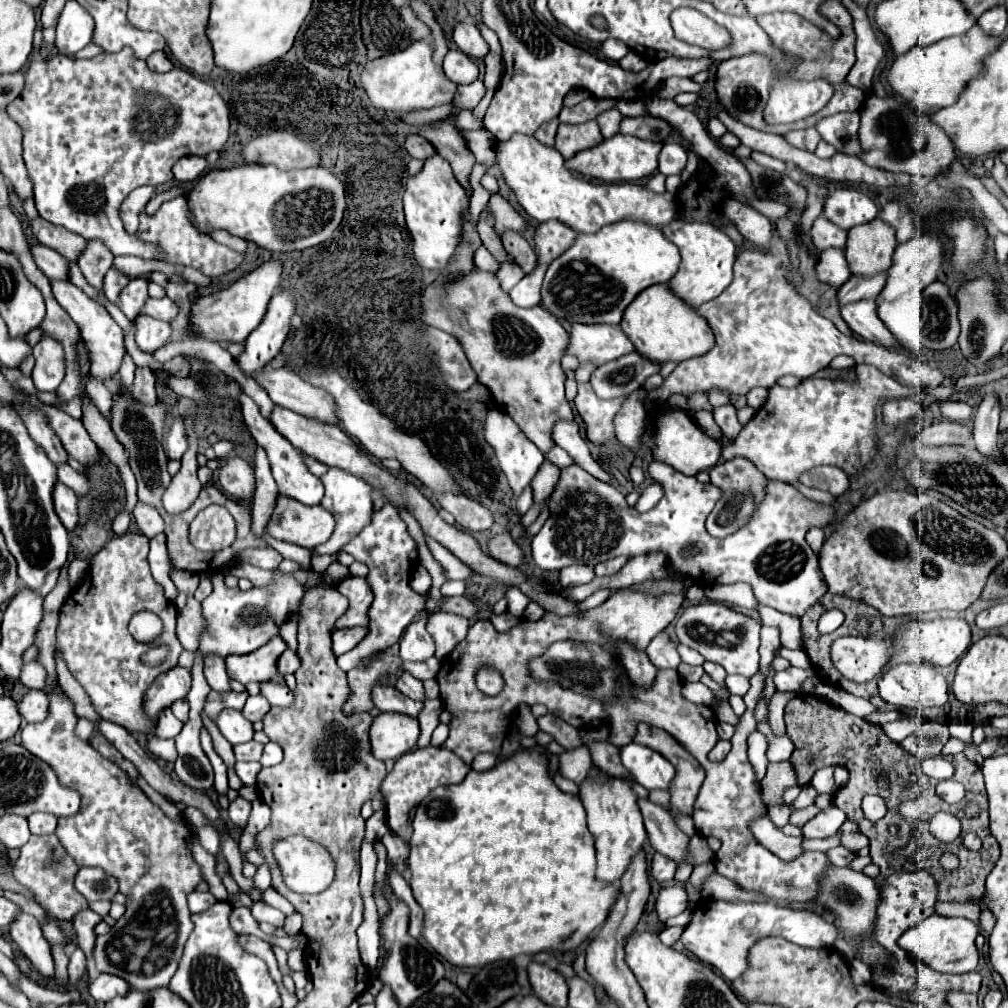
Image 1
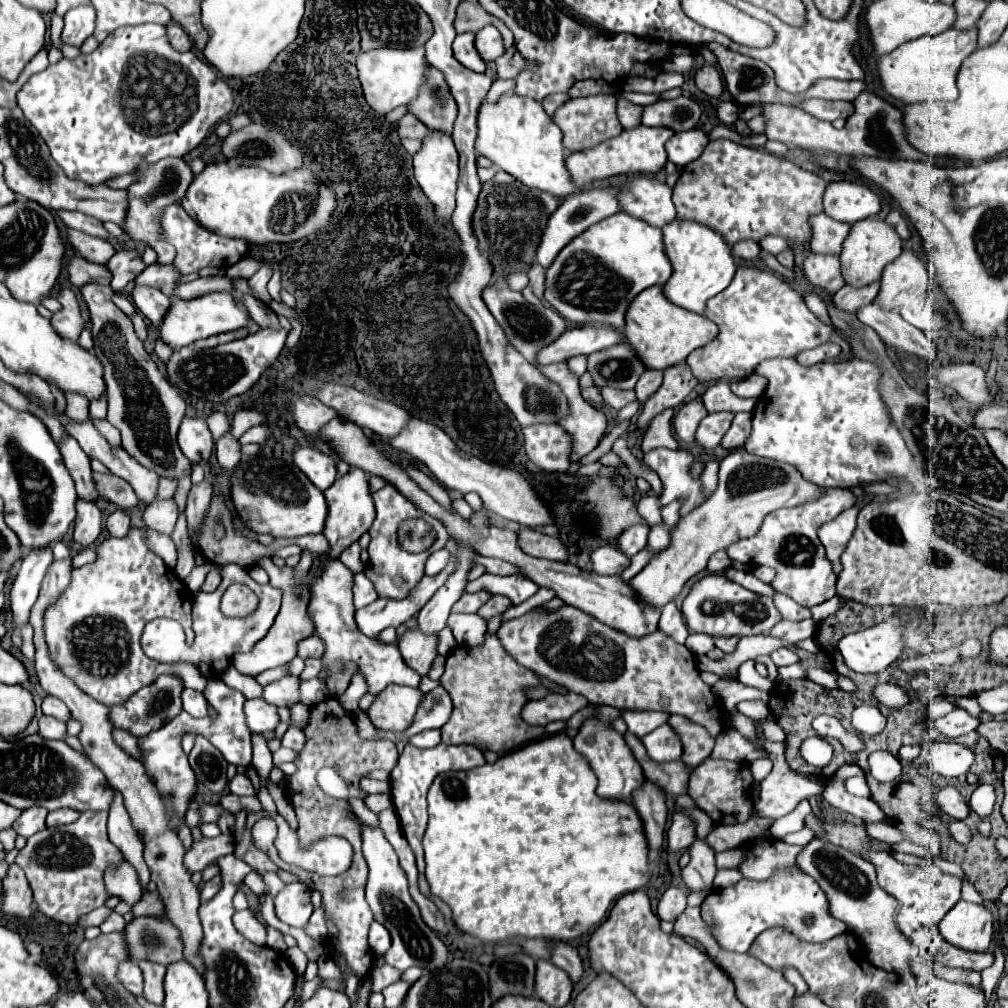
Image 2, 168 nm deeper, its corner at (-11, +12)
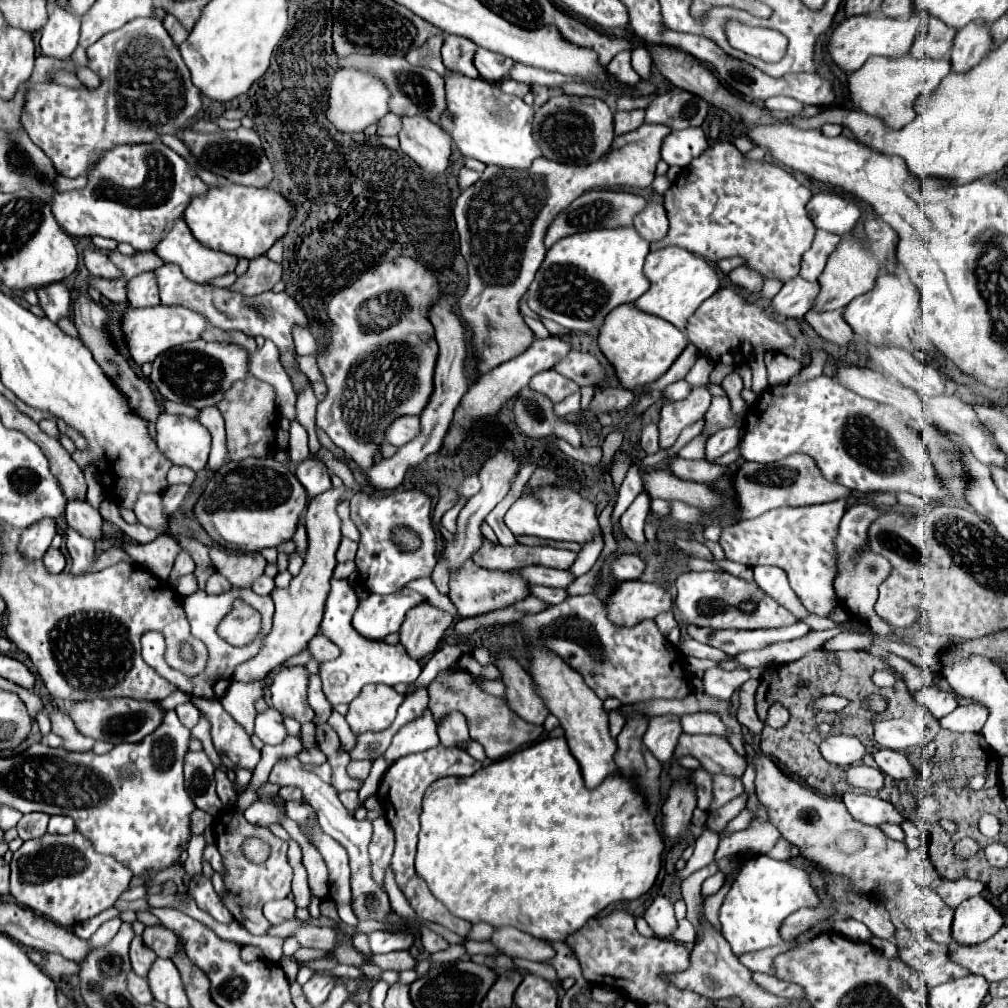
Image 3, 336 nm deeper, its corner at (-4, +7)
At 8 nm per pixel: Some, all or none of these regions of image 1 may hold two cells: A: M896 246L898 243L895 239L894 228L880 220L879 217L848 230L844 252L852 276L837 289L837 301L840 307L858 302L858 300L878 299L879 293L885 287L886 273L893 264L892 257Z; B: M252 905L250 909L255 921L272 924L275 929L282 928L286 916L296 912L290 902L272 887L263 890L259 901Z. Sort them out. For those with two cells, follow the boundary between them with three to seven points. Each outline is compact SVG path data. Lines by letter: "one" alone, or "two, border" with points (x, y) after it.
A: two, border (885, 273), (883, 271), (868, 277), (852, 275)
B: two, border (259, 901), (280, 909), (286, 915)

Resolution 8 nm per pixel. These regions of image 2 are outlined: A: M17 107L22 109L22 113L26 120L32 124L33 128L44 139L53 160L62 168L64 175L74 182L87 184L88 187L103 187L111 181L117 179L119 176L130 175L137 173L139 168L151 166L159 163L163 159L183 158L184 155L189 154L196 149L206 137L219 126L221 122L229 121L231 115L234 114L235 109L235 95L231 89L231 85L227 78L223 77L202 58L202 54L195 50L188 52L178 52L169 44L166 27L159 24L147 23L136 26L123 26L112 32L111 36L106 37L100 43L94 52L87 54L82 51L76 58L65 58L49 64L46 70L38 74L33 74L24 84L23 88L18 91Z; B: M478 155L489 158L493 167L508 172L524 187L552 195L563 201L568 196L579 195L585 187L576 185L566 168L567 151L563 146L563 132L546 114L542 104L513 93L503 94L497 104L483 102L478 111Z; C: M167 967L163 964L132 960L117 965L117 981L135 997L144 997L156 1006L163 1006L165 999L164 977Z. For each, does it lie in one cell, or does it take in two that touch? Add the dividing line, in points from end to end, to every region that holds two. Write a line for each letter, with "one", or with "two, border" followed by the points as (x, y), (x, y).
A: one
B: one
C: two, border (138, 963), (137, 966), (142, 973), (141, 996)

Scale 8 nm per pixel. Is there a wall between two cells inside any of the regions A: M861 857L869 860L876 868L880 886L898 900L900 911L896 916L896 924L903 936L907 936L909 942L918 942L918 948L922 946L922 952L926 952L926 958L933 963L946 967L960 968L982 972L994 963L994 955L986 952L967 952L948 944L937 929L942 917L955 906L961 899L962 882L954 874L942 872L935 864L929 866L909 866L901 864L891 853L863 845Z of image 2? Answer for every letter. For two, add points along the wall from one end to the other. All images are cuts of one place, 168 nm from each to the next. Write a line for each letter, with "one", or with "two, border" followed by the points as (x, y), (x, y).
A: one

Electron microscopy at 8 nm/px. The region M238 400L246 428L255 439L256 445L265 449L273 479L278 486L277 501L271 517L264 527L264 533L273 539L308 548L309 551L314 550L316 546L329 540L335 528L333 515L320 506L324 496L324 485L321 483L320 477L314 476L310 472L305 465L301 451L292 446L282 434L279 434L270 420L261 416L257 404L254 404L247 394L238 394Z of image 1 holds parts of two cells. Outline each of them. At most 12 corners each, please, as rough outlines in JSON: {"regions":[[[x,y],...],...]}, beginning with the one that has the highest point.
{"regions":[[[238,394],[246,428],[267,453],[278,493],[320,505],[324,485],[301,451]],[[278,493],[264,533],[309,551],[333,535],[323,506]]]}

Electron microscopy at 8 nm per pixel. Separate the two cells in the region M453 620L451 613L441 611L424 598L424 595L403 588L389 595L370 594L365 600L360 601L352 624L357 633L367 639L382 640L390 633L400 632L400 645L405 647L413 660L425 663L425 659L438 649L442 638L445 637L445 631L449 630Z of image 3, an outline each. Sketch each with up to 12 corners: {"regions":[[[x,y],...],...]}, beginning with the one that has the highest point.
{"regions":[[[409,588],[370,594],[359,602],[353,627],[367,639],[400,632],[424,595]],[[426,598],[406,614],[400,645],[425,663],[453,615]]]}

